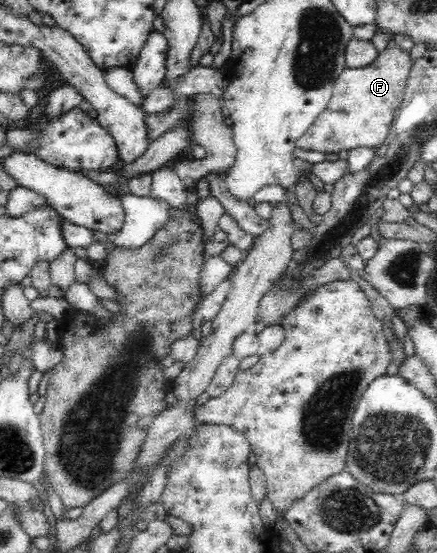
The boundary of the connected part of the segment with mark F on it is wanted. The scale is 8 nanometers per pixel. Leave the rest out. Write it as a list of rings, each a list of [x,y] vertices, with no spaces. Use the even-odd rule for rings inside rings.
[[[390,36],[389,47],[378,52],[372,63],[360,68],[344,67],[337,77],[333,95],[325,109],[295,143],[295,147],[309,151],[339,153],[355,148],[377,148],[389,135],[393,118],[401,105],[413,61],[398,48],[396,37]]]

